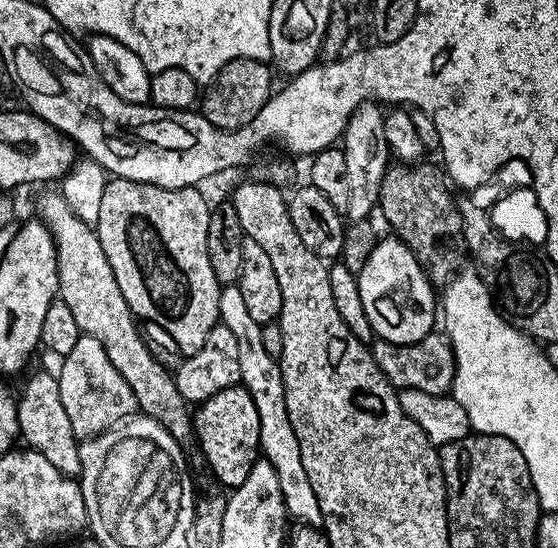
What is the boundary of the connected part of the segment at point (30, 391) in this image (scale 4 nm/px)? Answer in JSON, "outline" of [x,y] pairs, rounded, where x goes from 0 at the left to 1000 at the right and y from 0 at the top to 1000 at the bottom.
{"outline":[[[70,675],[47,699],[47,708],[29,728],[32,745],[32,790],[41,808],[52,821],[72,827],[108,863],[127,870],[147,865],[143,849],[143,814],[129,783],[129,768],[122,768],[122,752],[115,746],[115,732],[108,732],[108,703],[104,693],[95,692],[84,677]]]}

